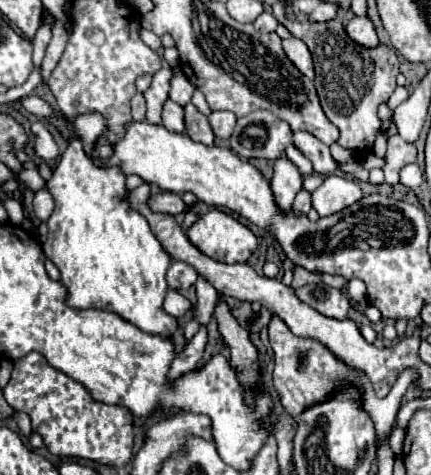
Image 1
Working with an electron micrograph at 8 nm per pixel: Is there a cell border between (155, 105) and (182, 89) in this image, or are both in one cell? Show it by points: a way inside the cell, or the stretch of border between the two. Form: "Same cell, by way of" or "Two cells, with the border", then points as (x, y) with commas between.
Two cells, with the border (169, 99), (172, 78), (174, 78), (175, 76), (175, 69)

